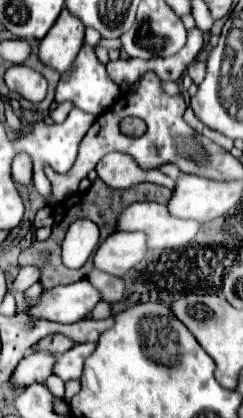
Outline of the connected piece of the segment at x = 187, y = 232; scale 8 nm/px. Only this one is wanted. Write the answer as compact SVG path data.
M134 202L116 218L116 230L144 232L148 248L178 248L196 236L200 224L174 218L164 204Z

